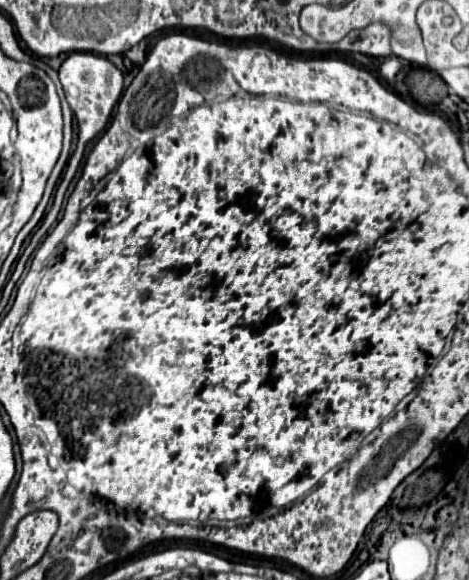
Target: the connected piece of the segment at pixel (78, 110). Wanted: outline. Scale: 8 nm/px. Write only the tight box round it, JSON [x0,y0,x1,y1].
[58,52,124,186]

